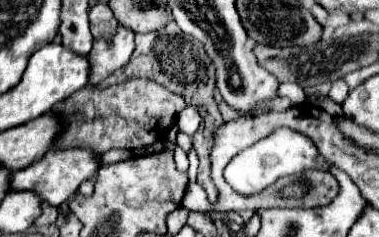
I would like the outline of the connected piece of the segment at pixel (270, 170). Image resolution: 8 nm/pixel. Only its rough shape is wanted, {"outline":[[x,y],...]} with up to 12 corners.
{"outline":[[277,128],[233,157],[225,180],[249,196],[279,176],[327,168],[307,136]]}

